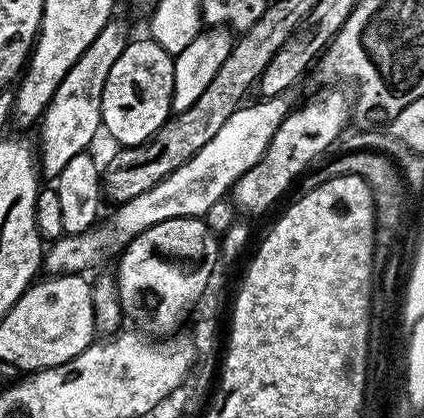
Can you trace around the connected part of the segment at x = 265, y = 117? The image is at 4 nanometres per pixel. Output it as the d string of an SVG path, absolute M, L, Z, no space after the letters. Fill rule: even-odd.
M294 89L281 92L272 98L260 97L259 102L244 104L225 120L225 125L181 168L169 172L165 180L153 184L149 192L133 196L133 200L120 202L114 207L111 219L107 223L97 224L92 230L80 234L64 234L62 238L50 243L45 250L45 270L48 275L83 274L94 268L106 258L114 259L127 249L127 245L141 232L161 224L161 220L178 218L203 218L204 214L217 204L217 200L232 193L235 182L241 180L259 160L265 156L274 133L284 117L290 114L296 105Z

